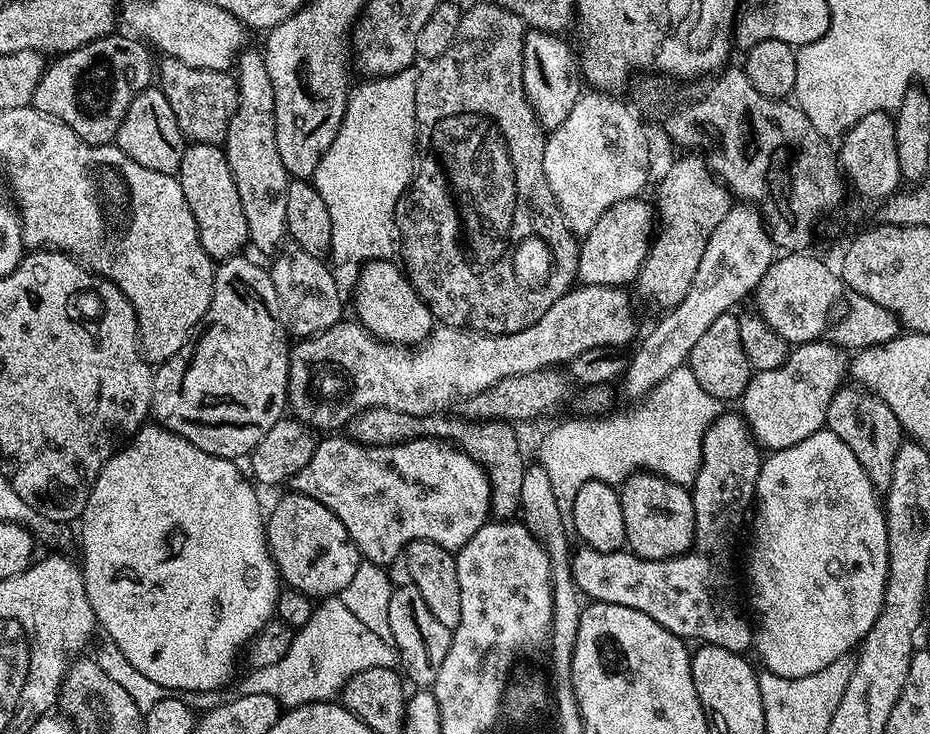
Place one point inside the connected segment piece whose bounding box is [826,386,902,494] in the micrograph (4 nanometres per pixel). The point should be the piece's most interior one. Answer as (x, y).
(862, 420)

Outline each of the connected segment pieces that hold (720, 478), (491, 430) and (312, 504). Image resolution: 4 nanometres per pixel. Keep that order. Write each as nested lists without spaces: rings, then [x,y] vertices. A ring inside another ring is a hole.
[[[727,412],[706,430],[703,464],[690,485],[696,511],[694,547],[681,556],[642,560],[631,550],[599,552],[580,546],[577,552],[575,549],[571,568],[573,582],[585,597],[589,596],[589,601],[630,606],[678,637],[717,644],[719,648],[744,654],[753,647],[754,628],[740,613],[740,596],[732,577],[732,547],[736,544],[736,531],[744,515],[747,512],[749,515],[756,494],[762,452],[752,439],[743,415]]]
[[[452,418],[448,424],[449,441],[460,446],[473,444],[471,456],[487,469],[488,479],[492,482],[491,515],[496,518],[512,518],[521,511],[520,491],[522,490],[523,474],[526,469],[524,456],[520,453],[520,440],[511,423],[507,420],[485,420],[477,422],[467,418]]]
[[[291,495],[273,510],[272,516],[270,512],[267,517],[268,550],[272,553],[272,559],[276,561],[277,569],[287,587],[303,592],[309,598],[335,597],[344,589],[346,582],[354,578],[354,570],[358,570],[362,562],[360,551],[350,538],[346,526],[342,526],[338,517],[329,508],[322,506],[322,502],[309,496]]]

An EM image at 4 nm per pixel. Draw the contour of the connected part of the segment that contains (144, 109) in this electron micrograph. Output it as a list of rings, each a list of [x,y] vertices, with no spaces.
[[[143,88],[130,102],[116,131],[114,143],[122,150],[122,154],[126,154],[126,158],[134,158],[134,162],[138,162],[138,166],[146,166],[146,170],[158,170],[158,174],[167,176],[179,173],[186,137],[178,126],[178,118],[174,118],[174,110],[170,110],[170,102],[163,88]]]

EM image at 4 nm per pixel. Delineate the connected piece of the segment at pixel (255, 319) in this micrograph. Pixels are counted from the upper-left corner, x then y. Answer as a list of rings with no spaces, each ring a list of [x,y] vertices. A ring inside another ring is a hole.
[[[244,254],[223,261],[215,269],[210,306],[194,338],[155,369],[150,409],[155,423],[184,436],[198,450],[206,450],[206,454],[221,456],[223,460],[235,461],[236,456],[247,457],[252,453],[286,412],[290,348],[287,343],[284,345],[286,329],[276,309],[278,294],[274,294],[274,282],[267,267],[259,268]]]

